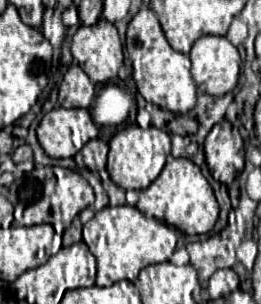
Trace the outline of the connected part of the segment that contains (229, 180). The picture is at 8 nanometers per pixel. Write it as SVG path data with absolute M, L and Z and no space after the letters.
M229 122L215 124L205 140L205 162L215 180L231 186L243 172L245 148L239 130Z

